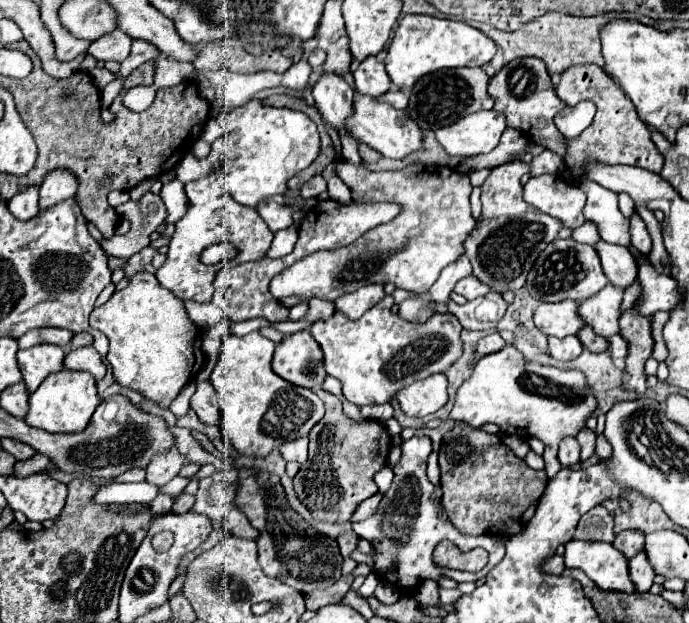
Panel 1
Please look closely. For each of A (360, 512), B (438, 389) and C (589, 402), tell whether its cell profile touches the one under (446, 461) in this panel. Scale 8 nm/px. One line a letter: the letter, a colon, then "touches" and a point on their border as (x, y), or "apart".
A: apart
B: apart
C: touches (468, 425)

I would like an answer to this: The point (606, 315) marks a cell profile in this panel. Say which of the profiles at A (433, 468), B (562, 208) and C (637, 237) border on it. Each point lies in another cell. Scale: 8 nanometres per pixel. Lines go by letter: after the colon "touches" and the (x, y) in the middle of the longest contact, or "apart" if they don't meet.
A: apart
B: apart
C: apart

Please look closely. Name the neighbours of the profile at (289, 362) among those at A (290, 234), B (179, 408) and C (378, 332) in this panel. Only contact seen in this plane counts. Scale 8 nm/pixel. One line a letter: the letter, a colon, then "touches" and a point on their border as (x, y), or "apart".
A: apart
B: apart
C: touches (320, 349)

